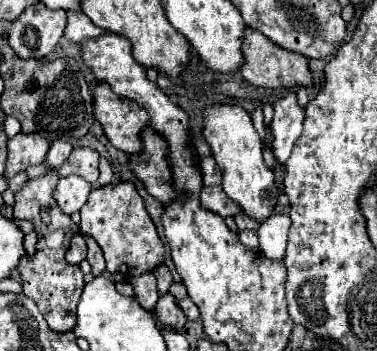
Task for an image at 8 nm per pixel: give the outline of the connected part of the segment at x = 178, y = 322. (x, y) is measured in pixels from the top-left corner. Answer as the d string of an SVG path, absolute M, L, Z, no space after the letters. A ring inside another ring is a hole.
M170 293L158 299L154 315L156 315L156 327L158 329L182 331L186 325L186 315L182 313L182 309L178 309L176 299Z

